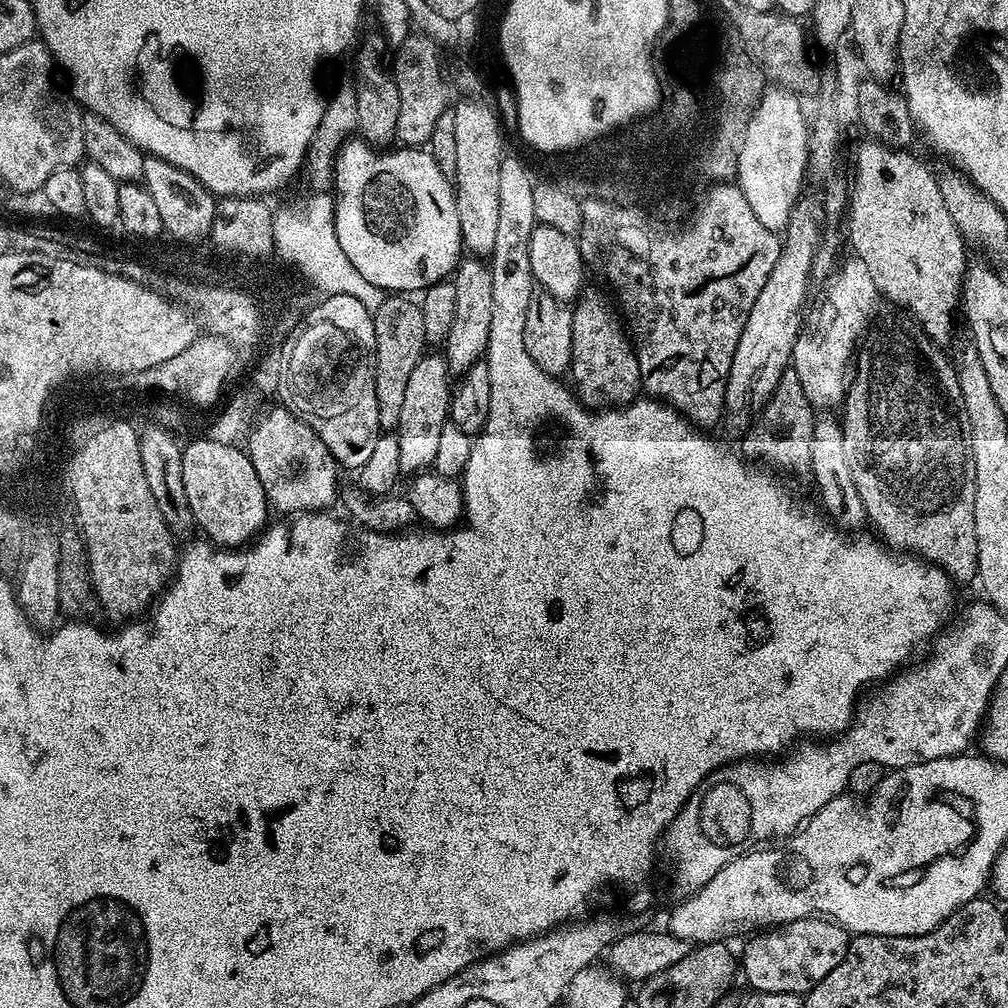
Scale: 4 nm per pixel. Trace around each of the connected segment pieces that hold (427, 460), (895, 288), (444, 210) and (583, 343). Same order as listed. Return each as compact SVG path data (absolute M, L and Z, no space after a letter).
M425 354L420 357L418 366L406 382L406 394L402 401L402 414L398 425L398 462L404 474L419 474L432 468L438 454L438 442L442 435L442 426L450 422L452 389L448 364L443 355Z
M873 138L865 141L856 148L856 169L852 172L846 209L855 259L866 262L866 270L870 270L870 278L874 278L876 291L883 299L885 296L897 304L897 309L911 316L927 336L943 342L952 332L952 315L962 304L964 273L970 263L964 253L965 238L946 210L935 171L932 173L918 157L911 156L911 151L890 148Z
M355 139L341 144L334 157L334 188L337 192L334 193L333 226L338 245L342 246L351 265L366 278L366 282L388 294L420 294L431 284L449 279L462 259L453 181L438 170L438 162L434 162L432 153L423 147L400 146L397 152L388 152L392 150L374 150L371 143Z
M588 286L571 305L574 330L571 383L581 404L592 410L627 406L637 399L642 388L636 350L632 347L621 313L614 307L613 301L609 300Z

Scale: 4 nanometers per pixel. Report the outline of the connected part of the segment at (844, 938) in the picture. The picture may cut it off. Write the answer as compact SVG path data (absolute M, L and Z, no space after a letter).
M807 916L804 920L795 920L789 924L781 924L765 931L763 934L756 934L751 937L752 941L744 948L744 976L748 979L748 984L753 993L764 992L794 992L807 994L842 958L848 949L850 939L849 933L844 931L841 924L837 924L831 918L821 918L819 916Z

